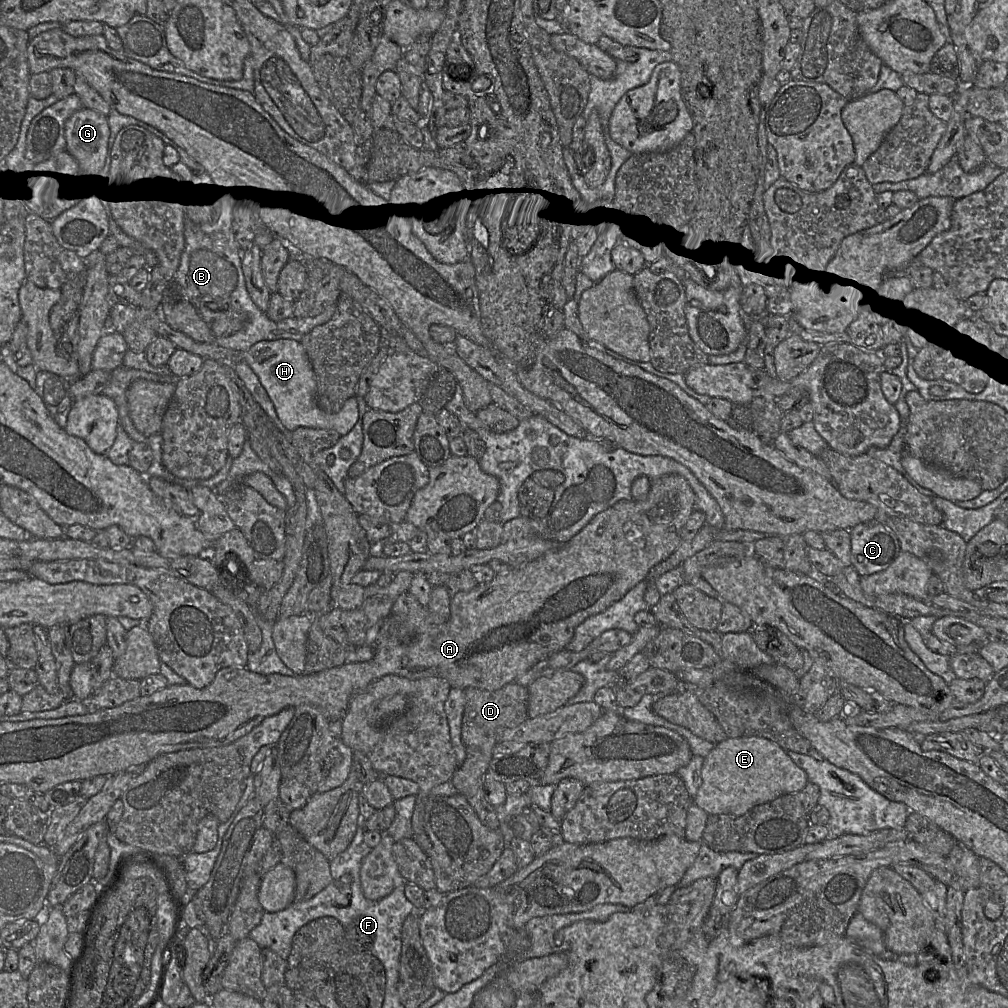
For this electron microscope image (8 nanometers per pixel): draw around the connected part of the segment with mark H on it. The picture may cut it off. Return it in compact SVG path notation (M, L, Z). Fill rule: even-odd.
M293 339L264 340L255 343L247 351L223 348L215 341L195 342L191 353L204 360L213 359L220 363L246 362L259 378L287 431L292 432L298 427L332 429L344 436L358 421L359 411L356 396L349 398L337 413L327 413L318 406L316 377L306 350L300 341Z

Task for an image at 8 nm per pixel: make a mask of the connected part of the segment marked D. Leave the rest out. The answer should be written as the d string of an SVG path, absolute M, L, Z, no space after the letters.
M516 682L509 683L495 691L468 687L463 692L466 703L462 718L461 738L465 746L466 757L455 770L450 782L459 793L466 797L485 826L491 830L499 830L498 815L494 806L487 800L483 779L493 759L493 748L497 743L497 737L504 730L515 728L528 719L529 692L527 687Z

